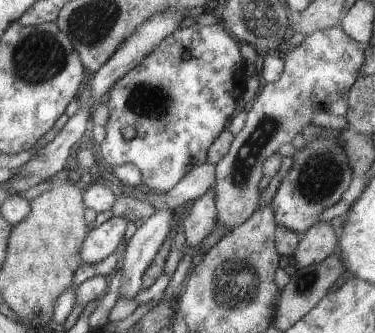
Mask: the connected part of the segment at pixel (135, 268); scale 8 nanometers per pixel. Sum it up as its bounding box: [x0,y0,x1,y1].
[118,208,172,299]

